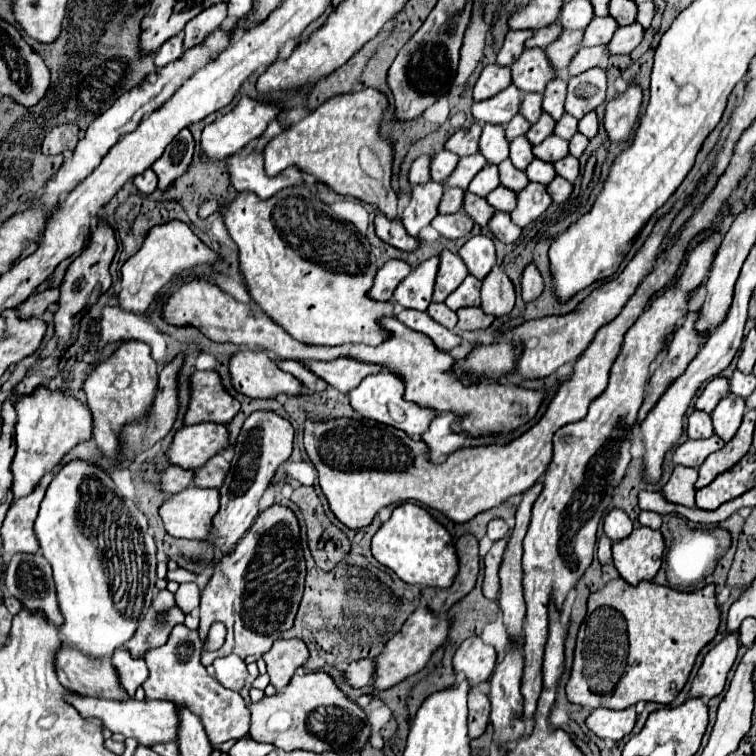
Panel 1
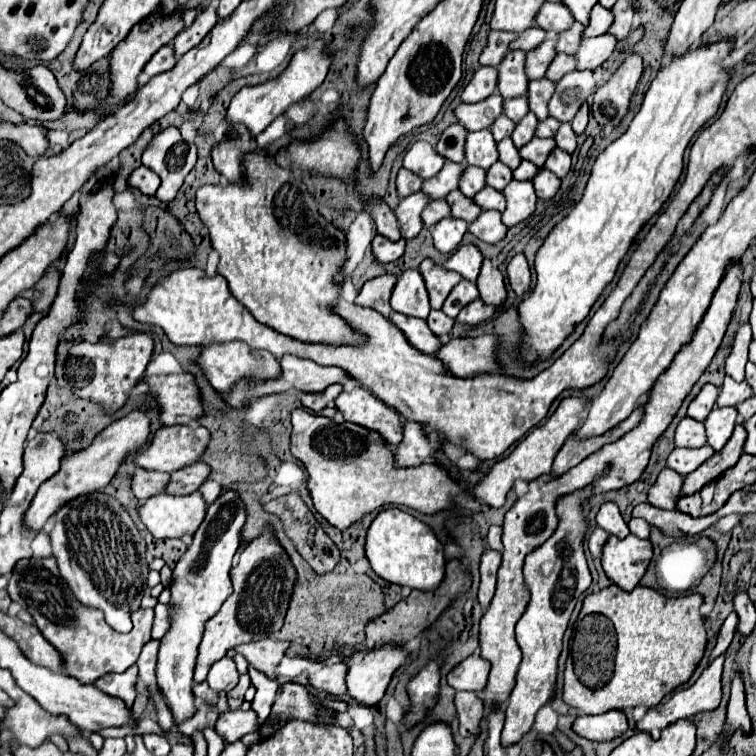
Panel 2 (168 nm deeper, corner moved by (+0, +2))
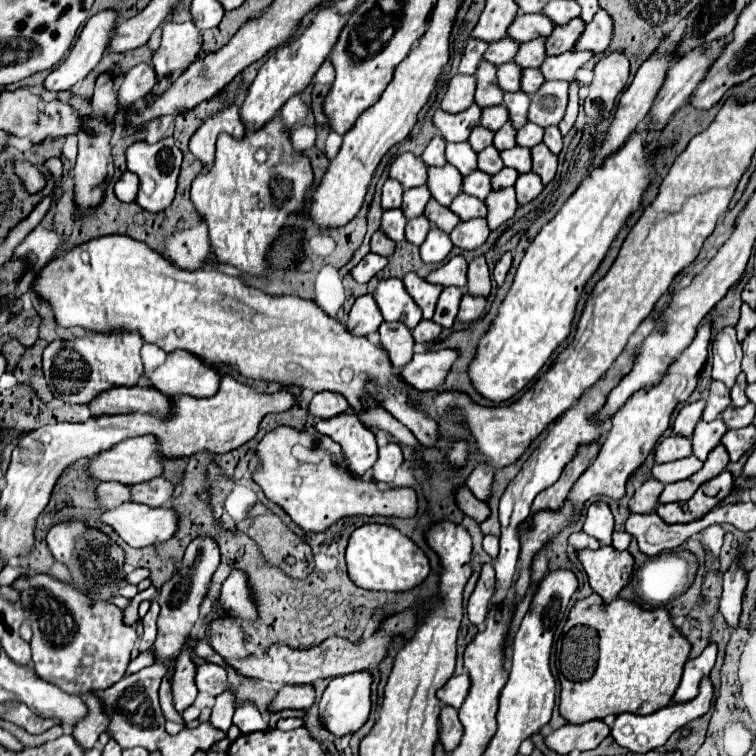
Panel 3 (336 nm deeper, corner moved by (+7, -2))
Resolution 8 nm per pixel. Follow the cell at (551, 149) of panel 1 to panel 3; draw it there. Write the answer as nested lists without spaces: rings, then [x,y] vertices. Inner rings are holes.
[[[514,146],[512,150],[500,152],[500,158],[508,168],[516,168],[520,174],[532,170],[532,158],[530,158],[530,150],[528,148]]]

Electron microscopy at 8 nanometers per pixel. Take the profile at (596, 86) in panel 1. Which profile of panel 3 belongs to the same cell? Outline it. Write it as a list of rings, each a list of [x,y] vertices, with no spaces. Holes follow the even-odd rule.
[[[544,82],[540,90],[530,96],[532,104],[528,108],[528,120],[546,128],[558,124],[566,112],[568,104],[568,82]]]

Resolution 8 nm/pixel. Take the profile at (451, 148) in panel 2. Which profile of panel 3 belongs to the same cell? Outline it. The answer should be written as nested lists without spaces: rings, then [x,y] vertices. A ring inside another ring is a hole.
[[[434,136],[430,140],[430,144],[426,146],[424,154],[420,156],[422,162],[426,166],[444,166],[446,164],[446,158],[444,158],[444,148],[446,148],[446,142],[442,136]]]

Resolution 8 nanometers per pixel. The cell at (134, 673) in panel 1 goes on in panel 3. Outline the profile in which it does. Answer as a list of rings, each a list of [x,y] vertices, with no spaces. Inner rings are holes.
[[[88,694],[82,700],[86,704],[86,708],[88,708],[88,716],[74,724],[72,736],[74,736],[74,740],[78,740],[80,748],[90,750],[90,748],[94,748],[98,736],[106,730],[110,718],[102,712],[102,704],[100,704],[100,700],[96,696]]]

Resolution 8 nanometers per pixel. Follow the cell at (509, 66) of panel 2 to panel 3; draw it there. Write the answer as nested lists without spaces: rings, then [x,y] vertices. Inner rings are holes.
[[[480,62],[480,68],[476,70],[476,96],[474,102],[480,104],[480,108],[502,104],[504,92],[496,84],[496,66],[488,62]]]

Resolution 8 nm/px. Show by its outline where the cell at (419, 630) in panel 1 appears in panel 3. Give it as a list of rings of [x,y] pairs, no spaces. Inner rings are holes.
[[[368,670],[352,672],[346,676],[336,676],[330,680],[328,688],[324,690],[318,702],[318,714],[326,730],[332,732],[336,738],[354,734],[366,724],[368,714],[370,714],[370,684],[372,684],[372,676]]]

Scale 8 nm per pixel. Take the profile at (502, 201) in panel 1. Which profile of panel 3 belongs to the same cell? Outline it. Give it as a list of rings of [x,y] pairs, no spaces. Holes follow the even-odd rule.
[[[458,194],[456,200],[450,204],[450,210],[462,220],[472,220],[472,218],[484,218],[486,216],[486,206],[482,200],[476,200],[474,196],[468,194]]]

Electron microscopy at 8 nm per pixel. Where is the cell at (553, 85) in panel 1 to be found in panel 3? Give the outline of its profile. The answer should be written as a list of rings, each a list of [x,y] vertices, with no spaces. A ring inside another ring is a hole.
[[[522,90],[518,92],[508,92],[504,94],[504,106],[508,108],[508,118],[512,120],[514,128],[522,128],[528,120],[526,120],[526,112],[528,112],[528,104],[530,104],[530,96],[526,96]]]

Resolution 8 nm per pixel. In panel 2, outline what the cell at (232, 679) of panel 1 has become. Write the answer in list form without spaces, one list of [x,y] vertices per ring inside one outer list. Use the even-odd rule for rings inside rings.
[[[225,656],[219,662],[215,662],[207,676],[207,684],[215,692],[229,692],[231,688],[237,686],[237,682],[239,682],[239,672],[237,672],[235,660],[231,656]]]

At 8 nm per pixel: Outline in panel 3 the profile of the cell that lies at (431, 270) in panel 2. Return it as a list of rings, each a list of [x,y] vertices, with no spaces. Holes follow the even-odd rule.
[[[408,274],[402,278],[404,282],[404,288],[406,292],[414,298],[414,302],[420,306],[422,310],[422,318],[424,320],[430,320],[432,314],[434,314],[434,308],[436,308],[436,300],[442,292],[442,286],[436,286],[436,284],[430,284],[426,280],[422,280],[420,276],[416,274]]]

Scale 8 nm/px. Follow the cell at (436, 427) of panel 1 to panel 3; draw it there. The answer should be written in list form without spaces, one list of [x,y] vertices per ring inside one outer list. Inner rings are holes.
[[[386,444],[378,450],[378,460],[372,466],[372,478],[374,482],[382,484],[392,484],[394,482],[394,472],[402,466],[402,450],[398,444]]]

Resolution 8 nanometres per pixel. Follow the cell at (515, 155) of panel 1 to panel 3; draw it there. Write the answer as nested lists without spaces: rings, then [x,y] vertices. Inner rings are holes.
[[[494,146],[484,148],[482,152],[478,152],[478,170],[486,172],[490,176],[498,174],[504,168],[502,160],[500,160],[500,152]]]

